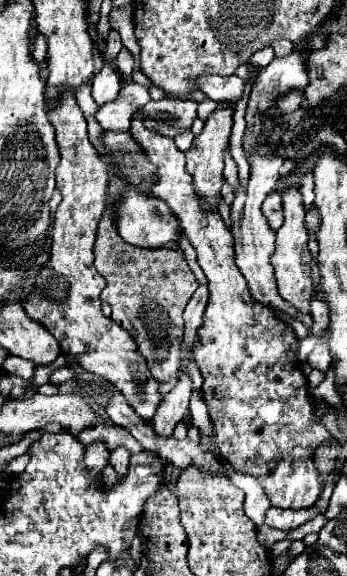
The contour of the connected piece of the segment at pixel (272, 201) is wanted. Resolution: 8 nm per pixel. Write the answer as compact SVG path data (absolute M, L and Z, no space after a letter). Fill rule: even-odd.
M268 195L264 205L262 205L262 213L266 217L266 221L270 223L272 231L278 231L284 223L284 215L282 215L282 199L280 195Z

